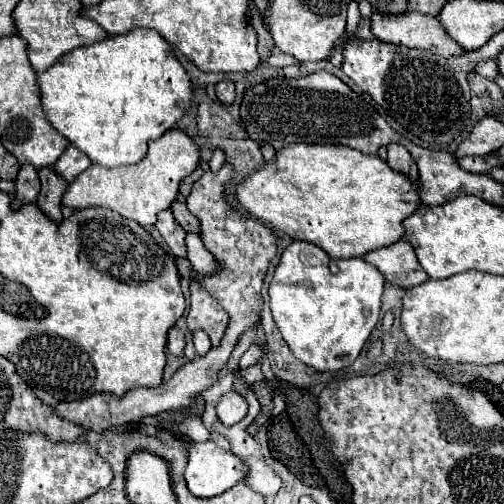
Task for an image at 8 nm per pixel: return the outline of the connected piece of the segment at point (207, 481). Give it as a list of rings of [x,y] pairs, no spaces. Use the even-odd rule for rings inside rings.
[[[146,416],[146,418],[142,418],[142,424],[144,424],[144,426],[154,426],[154,428],[158,428],[158,430],[166,430],[166,432],[170,432],[172,436],[176,436],[178,440],[188,442],[188,466],[186,466],[184,476],[186,476],[188,490],[190,490],[194,496],[198,496],[198,498],[212,498],[212,496],[218,496],[218,494],[226,492],[228,488],[232,488],[234,484],[238,484],[238,482],[242,480],[242,476],[244,476],[244,472],[246,472],[246,466],[242,464],[242,460],[236,458],[232,452],[226,452],[226,450],[218,448],[212,440],[208,440],[208,442],[204,442],[204,444],[198,444],[198,442],[190,440],[186,434],[182,434],[182,432],[170,428],[166,422],[162,422],[162,420],[158,420],[158,418],[148,418],[148,416]]]

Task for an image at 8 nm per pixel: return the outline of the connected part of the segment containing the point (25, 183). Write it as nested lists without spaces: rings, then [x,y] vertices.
[[[30,164],[22,166],[16,178],[16,192],[12,200],[12,208],[18,208],[28,202],[36,202],[40,192],[40,180],[38,180],[38,170]]]

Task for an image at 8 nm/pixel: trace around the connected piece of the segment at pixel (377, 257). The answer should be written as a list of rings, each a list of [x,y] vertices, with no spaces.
[[[398,240],[394,244],[372,250],[362,258],[376,266],[386,282],[400,288],[412,288],[428,280],[428,274],[418,266],[416,254],[406,240]]]

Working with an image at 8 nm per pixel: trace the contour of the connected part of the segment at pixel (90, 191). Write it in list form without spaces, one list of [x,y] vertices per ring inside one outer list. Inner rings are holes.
[[[168,130],[158,140],[148,144],[148,154],[134,166],[118,166],[106,170],[92,164],[86,168],[74,182],[68,184],[62,196],[62,206],[70,210],[102,206],[138,222],[140,226],[154,226],[156,214],[170,208],[178,194],[180,180],[198,166],[198,160],[200,154],[196,144],[182,130]]]

